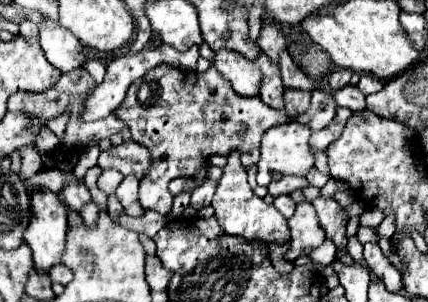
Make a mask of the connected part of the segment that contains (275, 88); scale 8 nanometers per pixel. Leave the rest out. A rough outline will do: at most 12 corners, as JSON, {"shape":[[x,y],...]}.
{"shape":[[260,54],[262,102],[284,108],[278,62]]}

